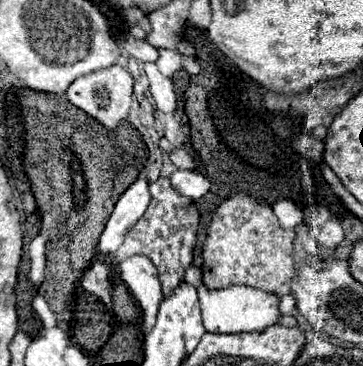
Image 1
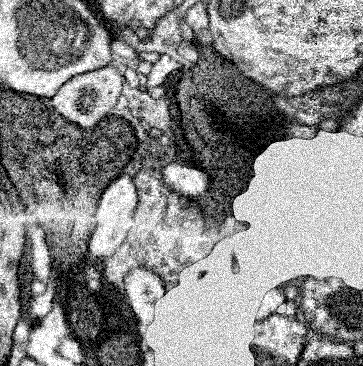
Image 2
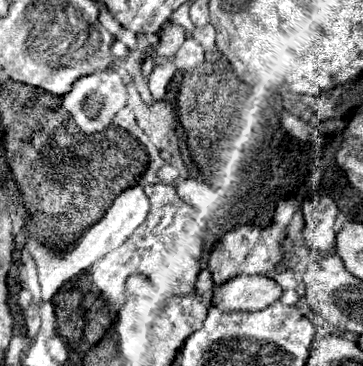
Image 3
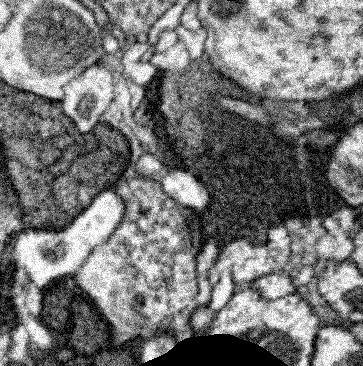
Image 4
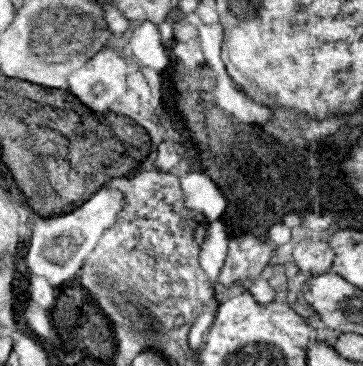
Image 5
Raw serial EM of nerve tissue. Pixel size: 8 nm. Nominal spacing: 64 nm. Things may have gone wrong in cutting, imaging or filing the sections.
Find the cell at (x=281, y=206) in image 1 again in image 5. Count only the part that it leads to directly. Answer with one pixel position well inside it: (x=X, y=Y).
(x=280, y=235)

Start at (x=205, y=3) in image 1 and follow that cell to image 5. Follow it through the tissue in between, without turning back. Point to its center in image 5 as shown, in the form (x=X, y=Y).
(x=207, y=10)

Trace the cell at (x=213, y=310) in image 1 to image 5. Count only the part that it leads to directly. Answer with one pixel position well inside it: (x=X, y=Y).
(x=264, y=294)

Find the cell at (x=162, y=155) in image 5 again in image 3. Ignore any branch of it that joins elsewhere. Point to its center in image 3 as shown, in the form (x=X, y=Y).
(x=169, y=174)

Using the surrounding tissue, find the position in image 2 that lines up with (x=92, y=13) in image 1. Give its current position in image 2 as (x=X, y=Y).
(x=88, y=20)

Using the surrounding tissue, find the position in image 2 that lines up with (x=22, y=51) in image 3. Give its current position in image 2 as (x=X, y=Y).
(x=13, y=53)

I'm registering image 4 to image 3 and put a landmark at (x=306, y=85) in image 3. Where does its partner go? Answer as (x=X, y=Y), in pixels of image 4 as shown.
(x=292, y=89)

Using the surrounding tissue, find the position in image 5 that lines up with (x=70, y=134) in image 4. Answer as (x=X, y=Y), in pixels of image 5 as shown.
(x=75, y=123)

